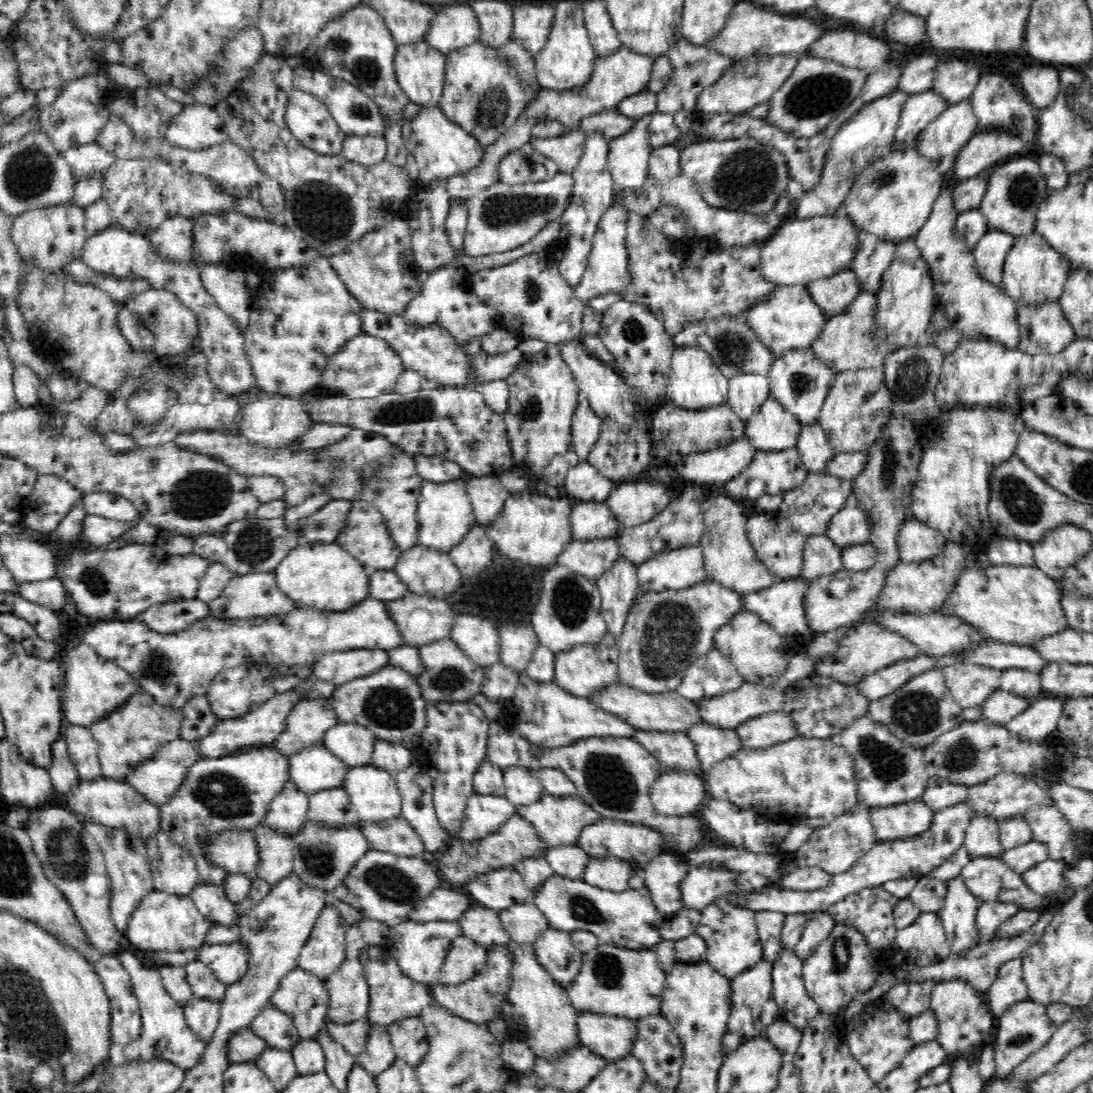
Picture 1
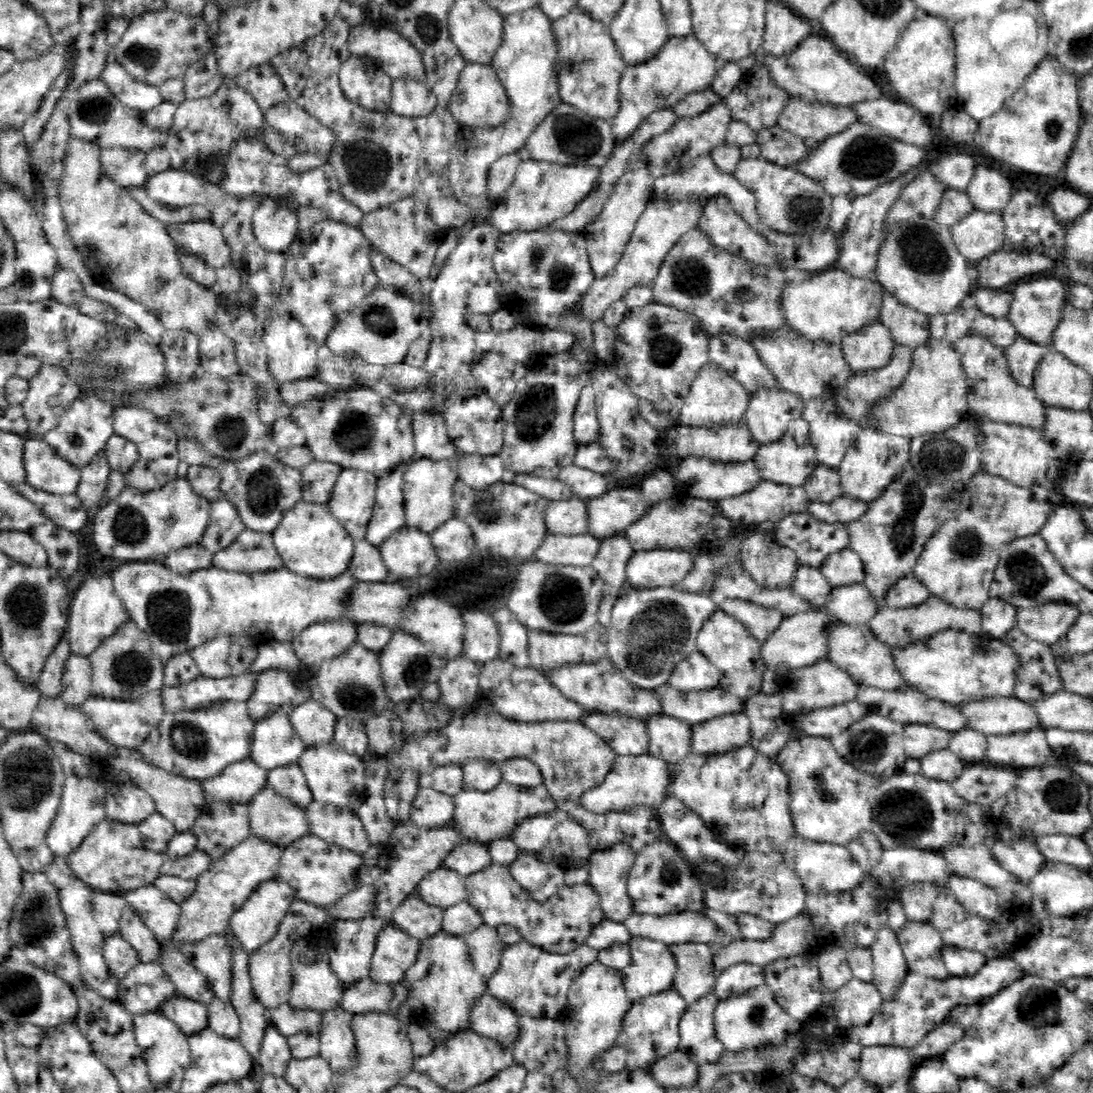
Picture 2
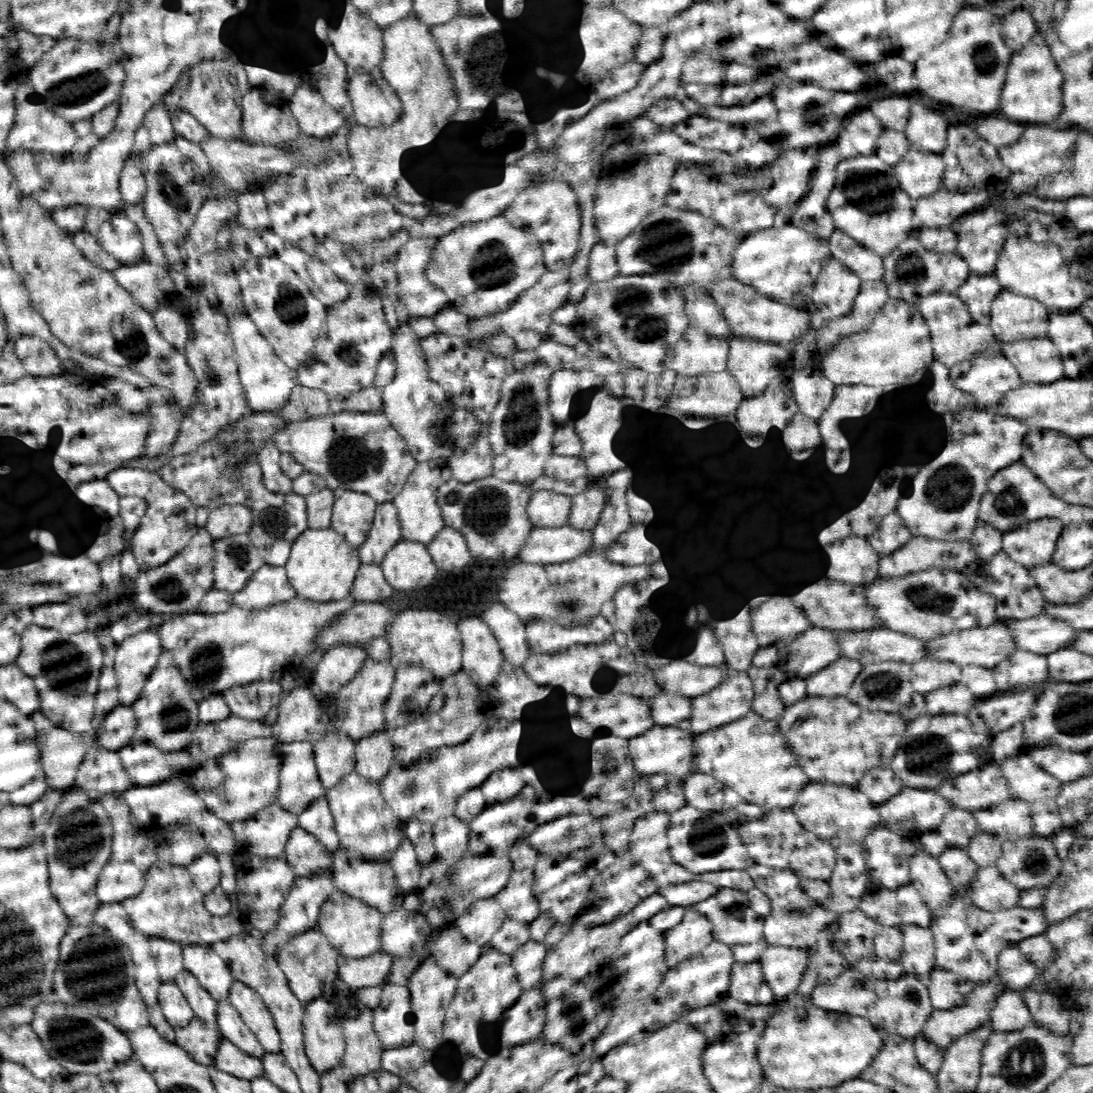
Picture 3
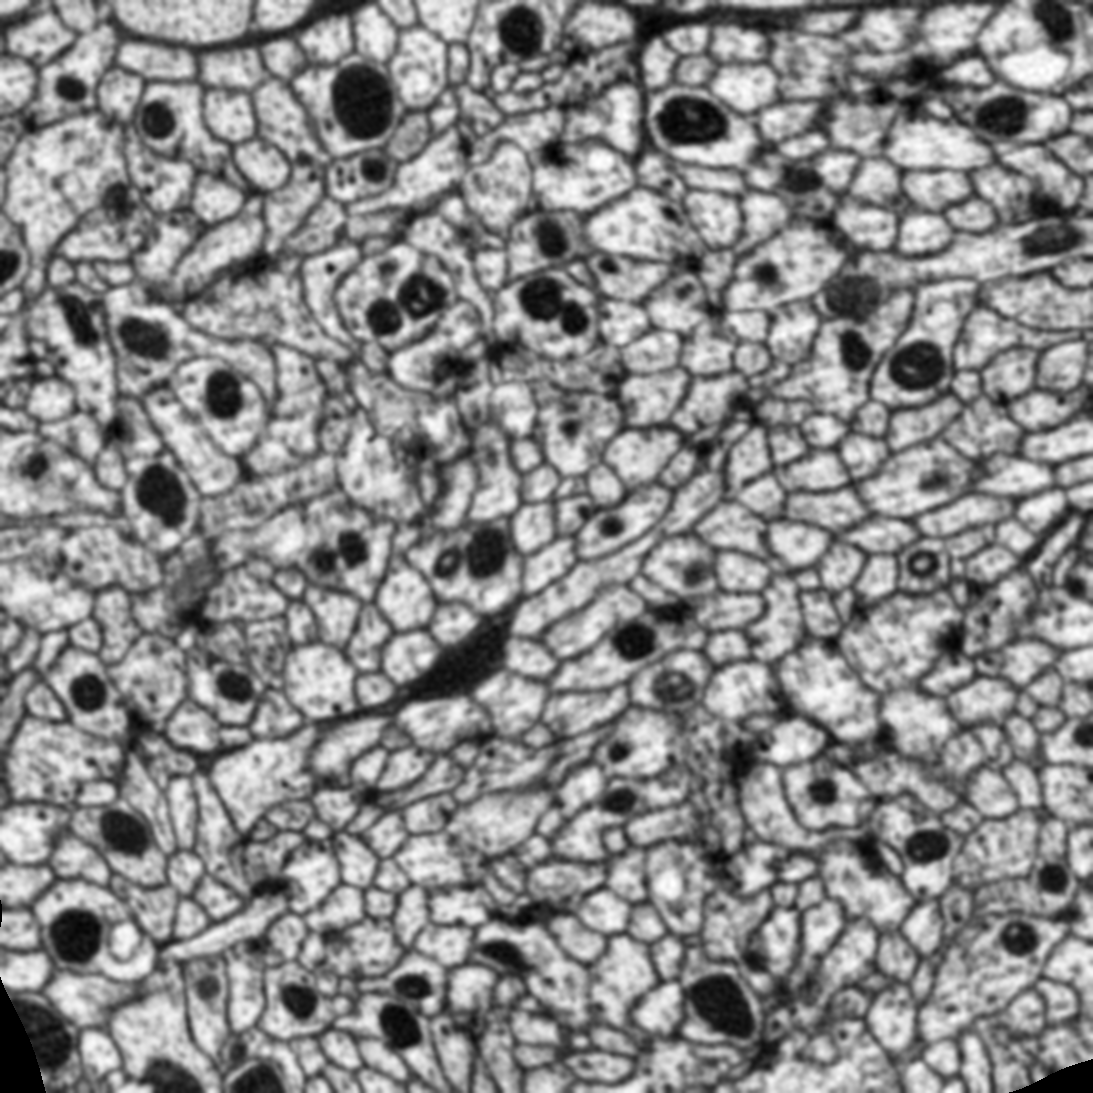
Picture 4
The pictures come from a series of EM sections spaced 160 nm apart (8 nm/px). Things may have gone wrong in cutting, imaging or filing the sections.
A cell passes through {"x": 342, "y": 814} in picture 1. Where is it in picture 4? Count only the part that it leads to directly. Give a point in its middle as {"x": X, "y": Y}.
{"x": 389, "y": 878}

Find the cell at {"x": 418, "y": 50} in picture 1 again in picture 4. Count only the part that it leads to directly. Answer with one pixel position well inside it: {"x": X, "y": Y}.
{"x": 231, "y": 115}

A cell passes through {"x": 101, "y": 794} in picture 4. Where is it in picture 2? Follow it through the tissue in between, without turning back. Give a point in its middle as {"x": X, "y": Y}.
{"x": 20, "y": 546}

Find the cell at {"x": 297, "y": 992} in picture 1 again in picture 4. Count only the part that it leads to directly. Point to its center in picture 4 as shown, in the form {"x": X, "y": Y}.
{"x": 373, "y": 1053}

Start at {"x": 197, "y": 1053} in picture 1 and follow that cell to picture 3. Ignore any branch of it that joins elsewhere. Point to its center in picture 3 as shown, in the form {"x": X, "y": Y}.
{"x": 148, "y": 978}

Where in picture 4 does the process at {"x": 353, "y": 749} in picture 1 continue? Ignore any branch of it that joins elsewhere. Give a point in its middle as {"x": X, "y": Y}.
{"x": 385, "y": 835}

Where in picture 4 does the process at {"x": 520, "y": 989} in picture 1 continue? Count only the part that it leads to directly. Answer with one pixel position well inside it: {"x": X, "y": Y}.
{"x": 627, "y": 971}

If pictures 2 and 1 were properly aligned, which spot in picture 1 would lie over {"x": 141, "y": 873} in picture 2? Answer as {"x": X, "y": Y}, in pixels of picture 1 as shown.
{"x": 201, "y": 940}

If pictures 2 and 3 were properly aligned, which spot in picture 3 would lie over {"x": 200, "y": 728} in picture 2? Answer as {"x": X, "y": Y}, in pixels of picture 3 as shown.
{"x": 241, "y": 768}

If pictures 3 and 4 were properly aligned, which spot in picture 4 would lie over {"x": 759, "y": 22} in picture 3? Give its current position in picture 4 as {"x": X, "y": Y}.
{"x": 543, "y": 0}

